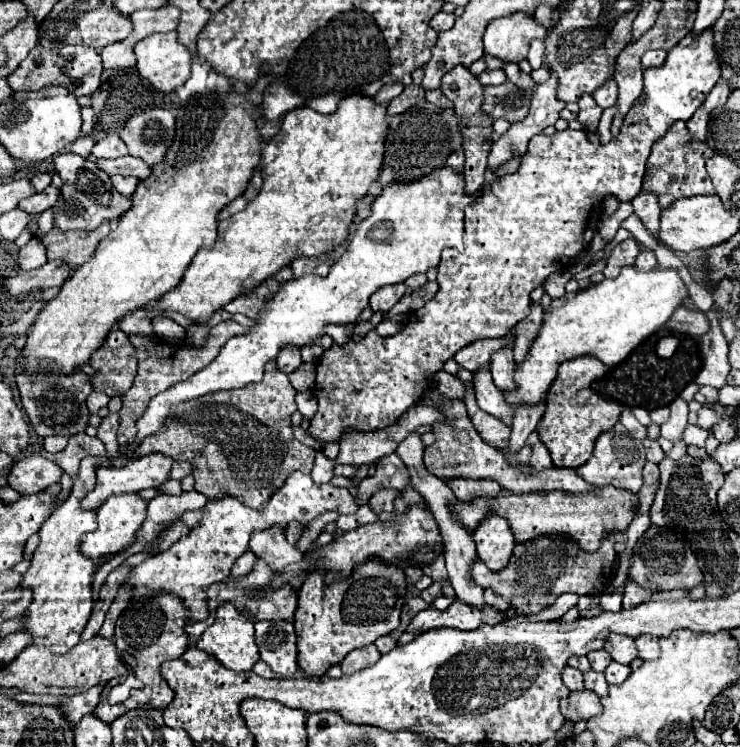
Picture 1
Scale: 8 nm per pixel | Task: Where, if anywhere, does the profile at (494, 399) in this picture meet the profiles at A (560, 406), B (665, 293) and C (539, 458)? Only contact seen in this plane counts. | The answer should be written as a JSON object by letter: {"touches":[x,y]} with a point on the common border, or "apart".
{"A":"apart","B":{"touches":[508,400]},"C":"apart"}

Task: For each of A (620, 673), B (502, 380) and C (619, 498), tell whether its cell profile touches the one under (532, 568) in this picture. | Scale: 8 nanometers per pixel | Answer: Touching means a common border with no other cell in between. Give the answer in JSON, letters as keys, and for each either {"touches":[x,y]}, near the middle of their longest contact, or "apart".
{"A":"apart","B":"apart","C":{"touches":[568,535]}}

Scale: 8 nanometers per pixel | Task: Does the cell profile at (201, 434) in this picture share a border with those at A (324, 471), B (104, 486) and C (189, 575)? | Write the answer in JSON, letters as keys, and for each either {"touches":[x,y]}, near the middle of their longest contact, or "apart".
{"A":{"touches":[313,462]},"B":{"touches":[156,452]},"C":{"touches":[268,496]}}

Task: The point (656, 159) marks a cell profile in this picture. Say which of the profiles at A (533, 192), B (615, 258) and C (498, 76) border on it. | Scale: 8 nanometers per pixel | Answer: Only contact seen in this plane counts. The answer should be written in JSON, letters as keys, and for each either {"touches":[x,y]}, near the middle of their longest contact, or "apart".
{"A":{"touches":[651,147]},"B":"apart","C":"apart"}

